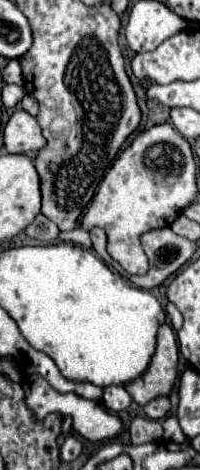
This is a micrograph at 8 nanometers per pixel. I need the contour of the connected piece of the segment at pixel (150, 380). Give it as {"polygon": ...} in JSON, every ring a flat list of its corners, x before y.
{"polygon":[[166,323,158,331,156,355,152,357,148,371,140,379,134,379,132,383,126,385,130,397,140,407,144,407,152,399,168,397,178,379,178,359,180,359,178,341,174,329]]}

